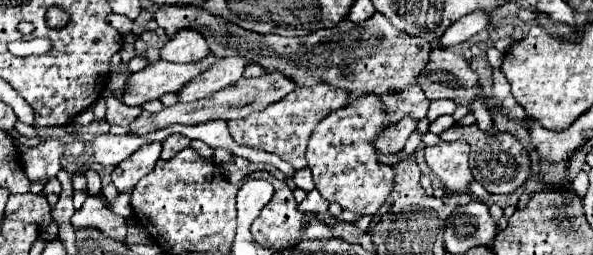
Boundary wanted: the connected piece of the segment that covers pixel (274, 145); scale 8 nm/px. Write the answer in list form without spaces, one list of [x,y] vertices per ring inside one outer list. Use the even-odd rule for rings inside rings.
[[[315,84],[309,88],[297,86],[289,96],[285,96],[285,100],[277,100],[277,104],[269,104],[269,108],[261,112],[253,112],[241,120],[231,120],[229,132],[237,144],[277,154],[281,160],[289,162],[295,170],[301,170],[307,166],[305,148],[313,128],[329,112],[343,108],[347,98],[349,96],[345,96],[345,92],[341,92],[339,88],[333,88],[331,84]]]

